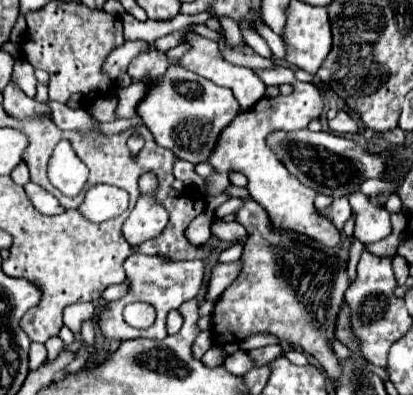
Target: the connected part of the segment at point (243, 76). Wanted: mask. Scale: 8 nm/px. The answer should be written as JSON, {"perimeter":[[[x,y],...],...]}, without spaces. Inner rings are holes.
{"perimeter":[[[190,32],[186,36],[186,42],[190,44],[190,50],[180,58],[180,66],[198,74],[198,76],[204,76],[208,80],[212,80],[214,84],[218,86],[226,86],[226,88],[232,88],[238,104],[240,104],[240,112],[246,112],[248,108],[252,108],[260,98],[264,98],[266,94],[266,84],[258,78],[256,72],[244,68],[244,66],[236,66],[236,64],[230,64],[224,60],[222,52],[220,52],[220,46],[214,42],[214,40],[208,40],[196,32]]]}

